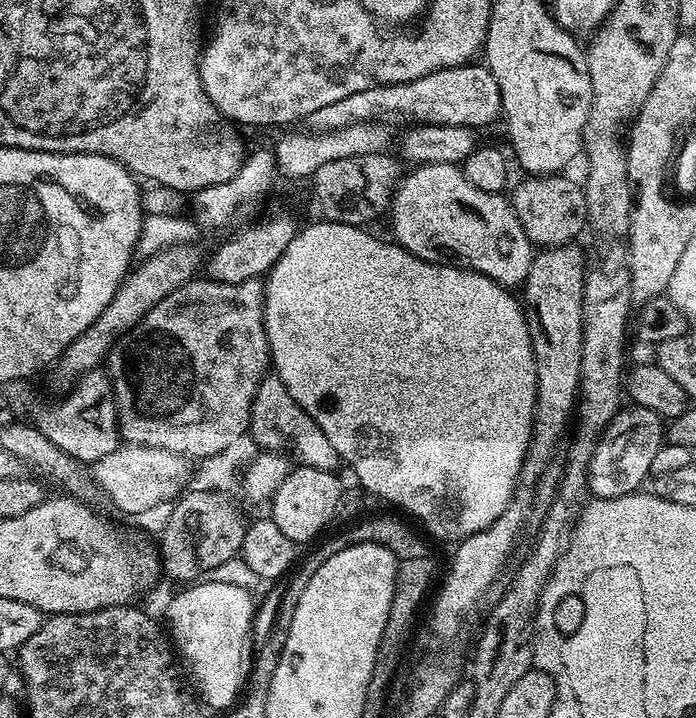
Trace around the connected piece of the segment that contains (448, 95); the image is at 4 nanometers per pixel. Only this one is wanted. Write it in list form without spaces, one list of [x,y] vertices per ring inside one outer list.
[[[469,62],[457,68],[443,68],[426,78],[405,84],[387,84],[370,90],[358,90],[339,102],[330,102],[322,110],[304,117],[302,124],[308,132],[333,132],[351,124],[393,122],[408,120],[412,124],[437,124],[438,126],[466,126],[483,130],[487,124],[501,119],[502,94],[494,74],[483,63]]]

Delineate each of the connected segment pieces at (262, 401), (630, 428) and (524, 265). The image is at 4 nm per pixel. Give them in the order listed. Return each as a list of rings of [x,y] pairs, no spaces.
[[[266,374],[260,379],[260,385],[254,394],[248,432],[250,440],[252,436],[253,442],[257,444],[257,449],[281,453],[297,465],[327,472],[336,472],[341,467],[338,450],[334,450],[330,438],[322,434],[322,426],[318,426],[318,422],[314,422],[314,418],[310,418],[310,414],[306,414],[306,410],[302,410],[294,398],[290,398],[282,378],[274,374]]]
[[[646,406],[621,407],[616,417],[604,427],[596,445],[590,465],[590,492],[593,497],[605,500],[618,498],[631,492],[641,491],[640,484],[649,479],[654,454],[666,442],[666,420],[654,410],[646,410]]]
[[[422,164],[411,171],[396,185],[396,192],[392,196],[391,239],[426,262],[469,268],[509,290],[515,289],[515,284],[516,287],[523,285],[532,265],[534,245],[526,238],[526,230],[522,230],[522,222],[518,222],[514,214],[511,199],[498,192],[478,190],[478,186],[472,185],[455,164]]]

